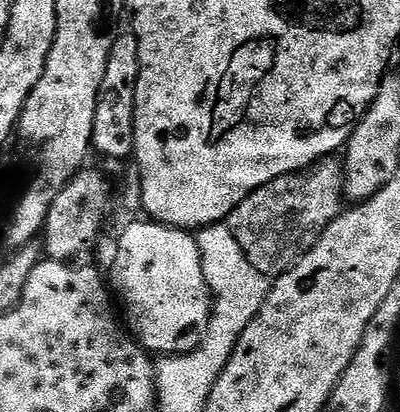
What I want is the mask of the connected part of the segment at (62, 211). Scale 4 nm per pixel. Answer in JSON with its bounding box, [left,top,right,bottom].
[43,171,109,261]

